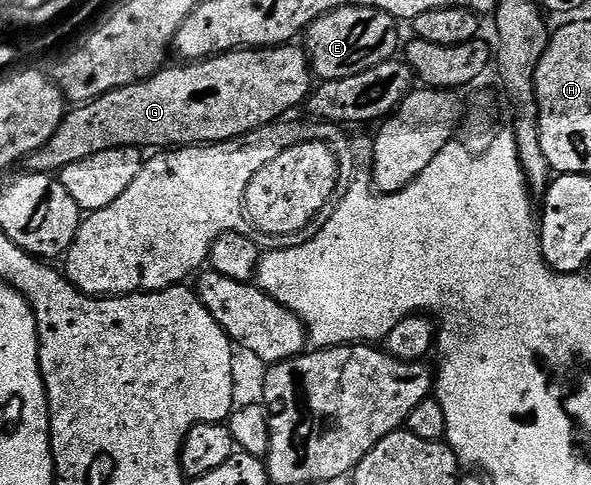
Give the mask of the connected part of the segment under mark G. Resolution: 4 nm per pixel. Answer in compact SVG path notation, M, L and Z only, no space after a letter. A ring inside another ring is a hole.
M292 43L272 48L222 52L219 56L185 62L180 66L182 68L162 67L147 80L116 88L103 94L98 100L90 100L87 104L66 111L59 130L51 134L51 138L38 152L31 153L27 158L28 171L57 174L61 169L71 166L71 162L83 162L83 158L91 158L95 154L103 154L103 150L116 148L176 150L182 146L218 144L224 140L234 140L236 136L245 136L265 124L288 117L292 108L297 108L300 104L302 107L308 101L311 91L311 65L308 55L304 47L294 46Z

